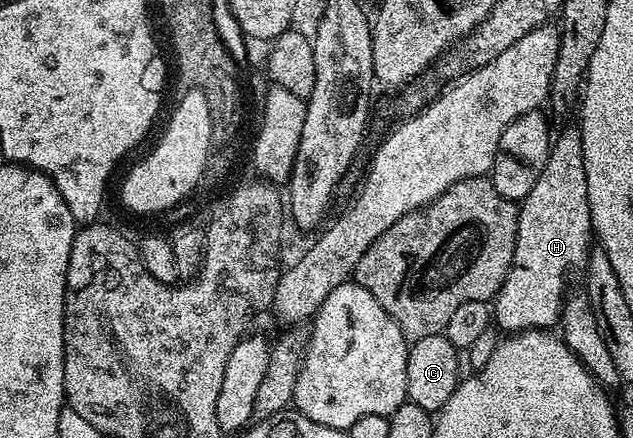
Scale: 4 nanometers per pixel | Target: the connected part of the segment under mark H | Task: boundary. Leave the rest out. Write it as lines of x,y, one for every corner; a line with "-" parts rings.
577,128
566,129
562,134
553,138
548,163
544,163
544,171
540,171
540,179
536,179
536,187
528,191
526,198
518,205
518,226
516,227
516,251
514,252
514,262
504,279
502,289
492,302
492,317
502,329
507,329
507,334
517,335
523,331
546,331
559,324
564,298
566,293
566,280
573,273
581,274
585,270
586,262
590,260
590,250
592,248
592,226
590,223
590,208
588,207
588,175
584,175
584,147
582,146
582,134

